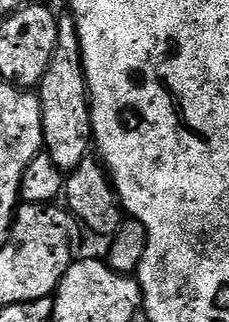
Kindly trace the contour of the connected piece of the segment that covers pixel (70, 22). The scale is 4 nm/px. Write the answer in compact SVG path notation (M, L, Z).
M73 16L58 17L56 51L52 51L52 63L44 71L44 79L36 86L42 112L44 151L60 167L64 175L69 175L92 153L92 119L90 118L90 88L86 82L86 68L80 47L80 35L76 31Z

